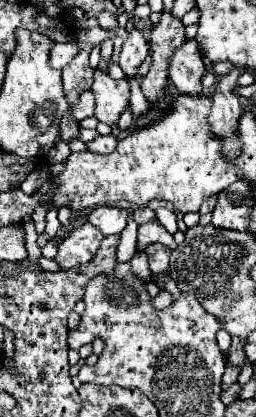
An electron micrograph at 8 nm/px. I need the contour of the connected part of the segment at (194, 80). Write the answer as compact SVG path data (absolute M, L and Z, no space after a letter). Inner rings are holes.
M184 41L172 55L170 55L170 79L182 93L202 93L204 87L200 83L204 75L204 63L198 51L196 41Z

